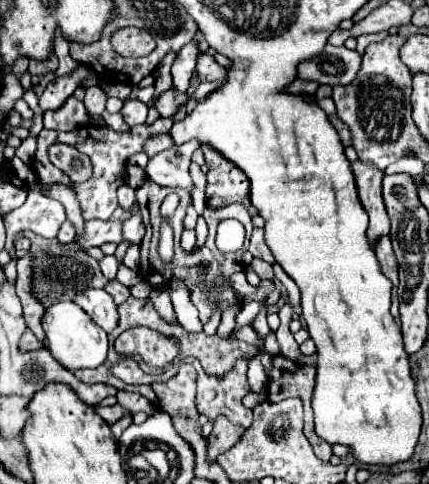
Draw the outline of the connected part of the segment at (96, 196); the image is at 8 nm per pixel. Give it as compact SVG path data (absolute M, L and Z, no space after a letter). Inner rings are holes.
M157 119L153 125L137 125L131 127L129 131L125 133L119 133L119 131L113 131L111 127L93 127L93 125L87 125L83 129L75 129L75 131L69 131L69 133L63 133L63 131L47 131L43 129L37 137L37 153L33 157L33 171L37 175L37 179L41 181L41 185L53 185L53 183L59 183L59 185L67 185L71 187L75 193L77 193L77 199L79 199L79 205L81 205L81 213L83 213L83 219L89 221L89 219L109 219L111 213L117 209L117 195L115 191L123 185L123 165L127 161L127 157L131 157L133 153L139 153L143 151L143 143L153 135L153 133L169 133L173 121L171 119ZM53 143L67 143L67 145L73 145L79 149L79 153L85 153L91 163L93 163L93 175L89 181L85 183L73 183L65 177L59 175L57 167L49 161L49 147Z

